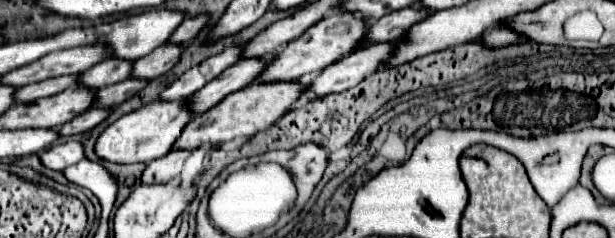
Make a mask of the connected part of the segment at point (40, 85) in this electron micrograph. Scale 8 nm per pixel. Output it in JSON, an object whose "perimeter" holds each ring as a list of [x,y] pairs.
{"perimeter":[[[69,74],[69,76],[61,76],[61,78],[49,78],[49,80],[43,80],[43,82],[35,82],[35,84],[29,84],[29,86],[23,86],[21,90],[17,90],[17,104],[21,102],[35,102],[39,98],[45,98],[45,96],[53,96],[53,94],[59,94],[67,88],[75,88],[79,86],[79,74]]]}

